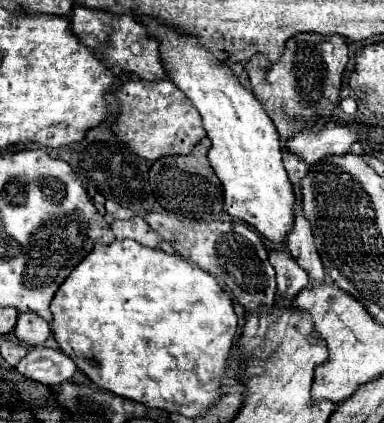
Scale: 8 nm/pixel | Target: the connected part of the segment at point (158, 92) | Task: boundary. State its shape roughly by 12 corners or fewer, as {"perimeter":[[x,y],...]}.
{"perimeter":[[168,79],[120,87],[112,129],[154,161],[206,137],[200,113]]}

